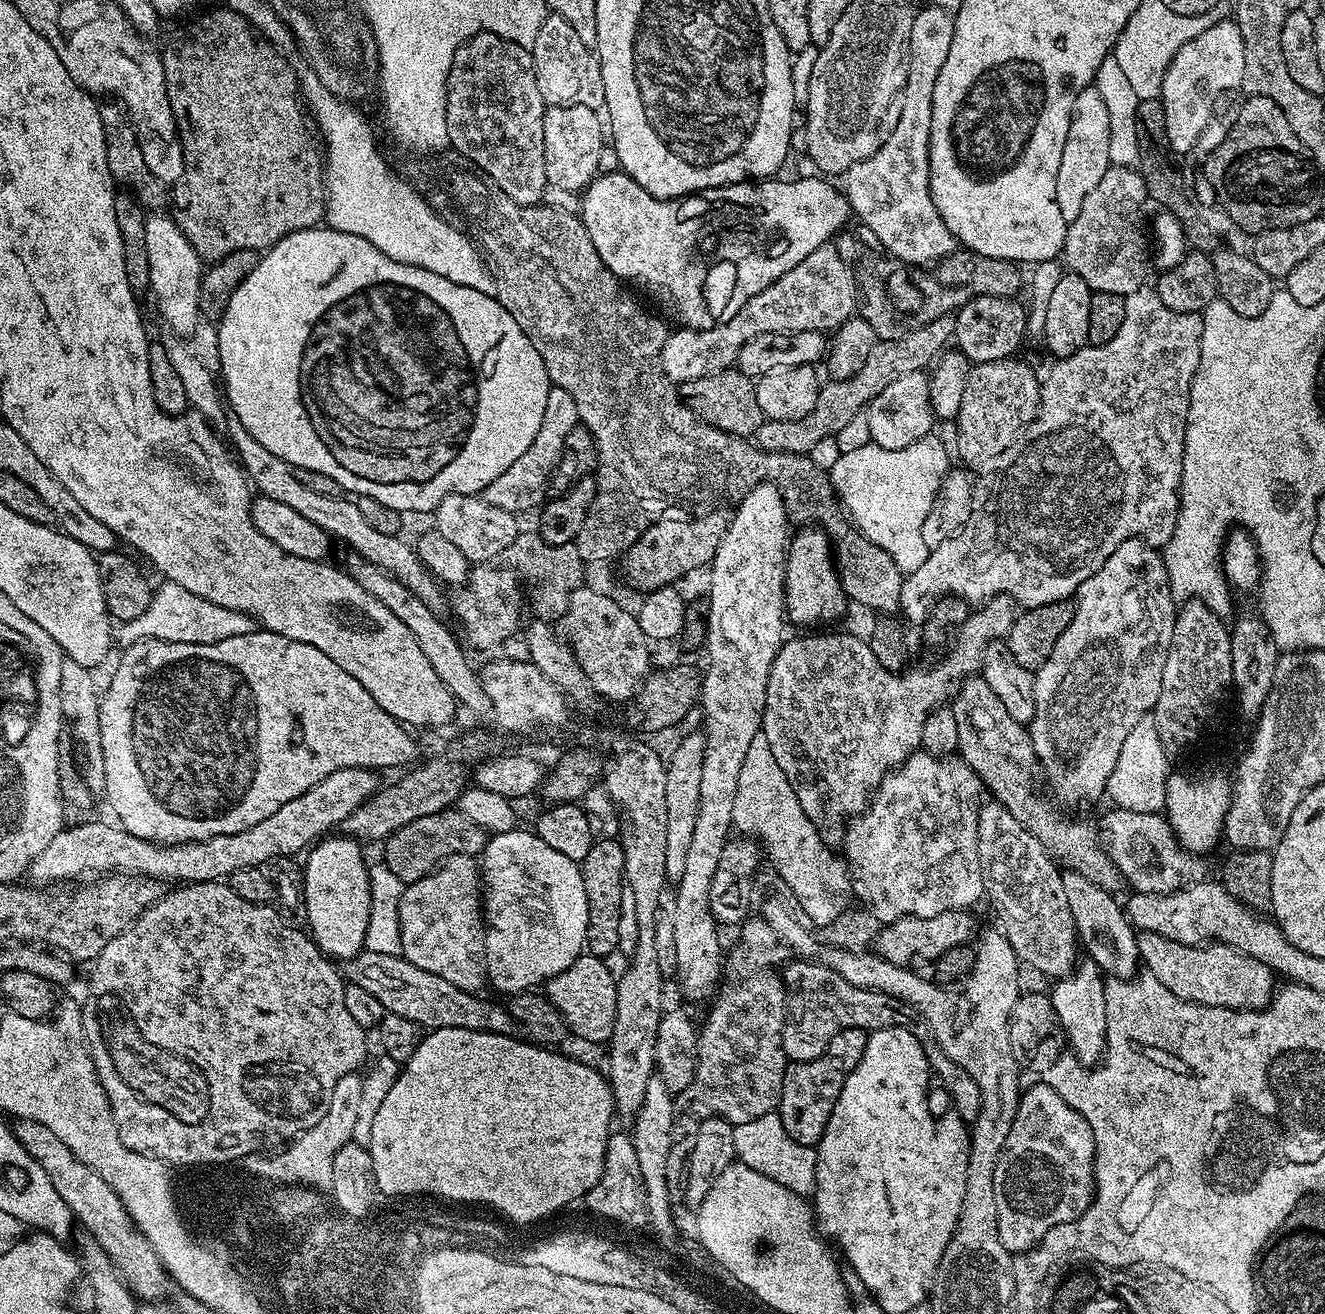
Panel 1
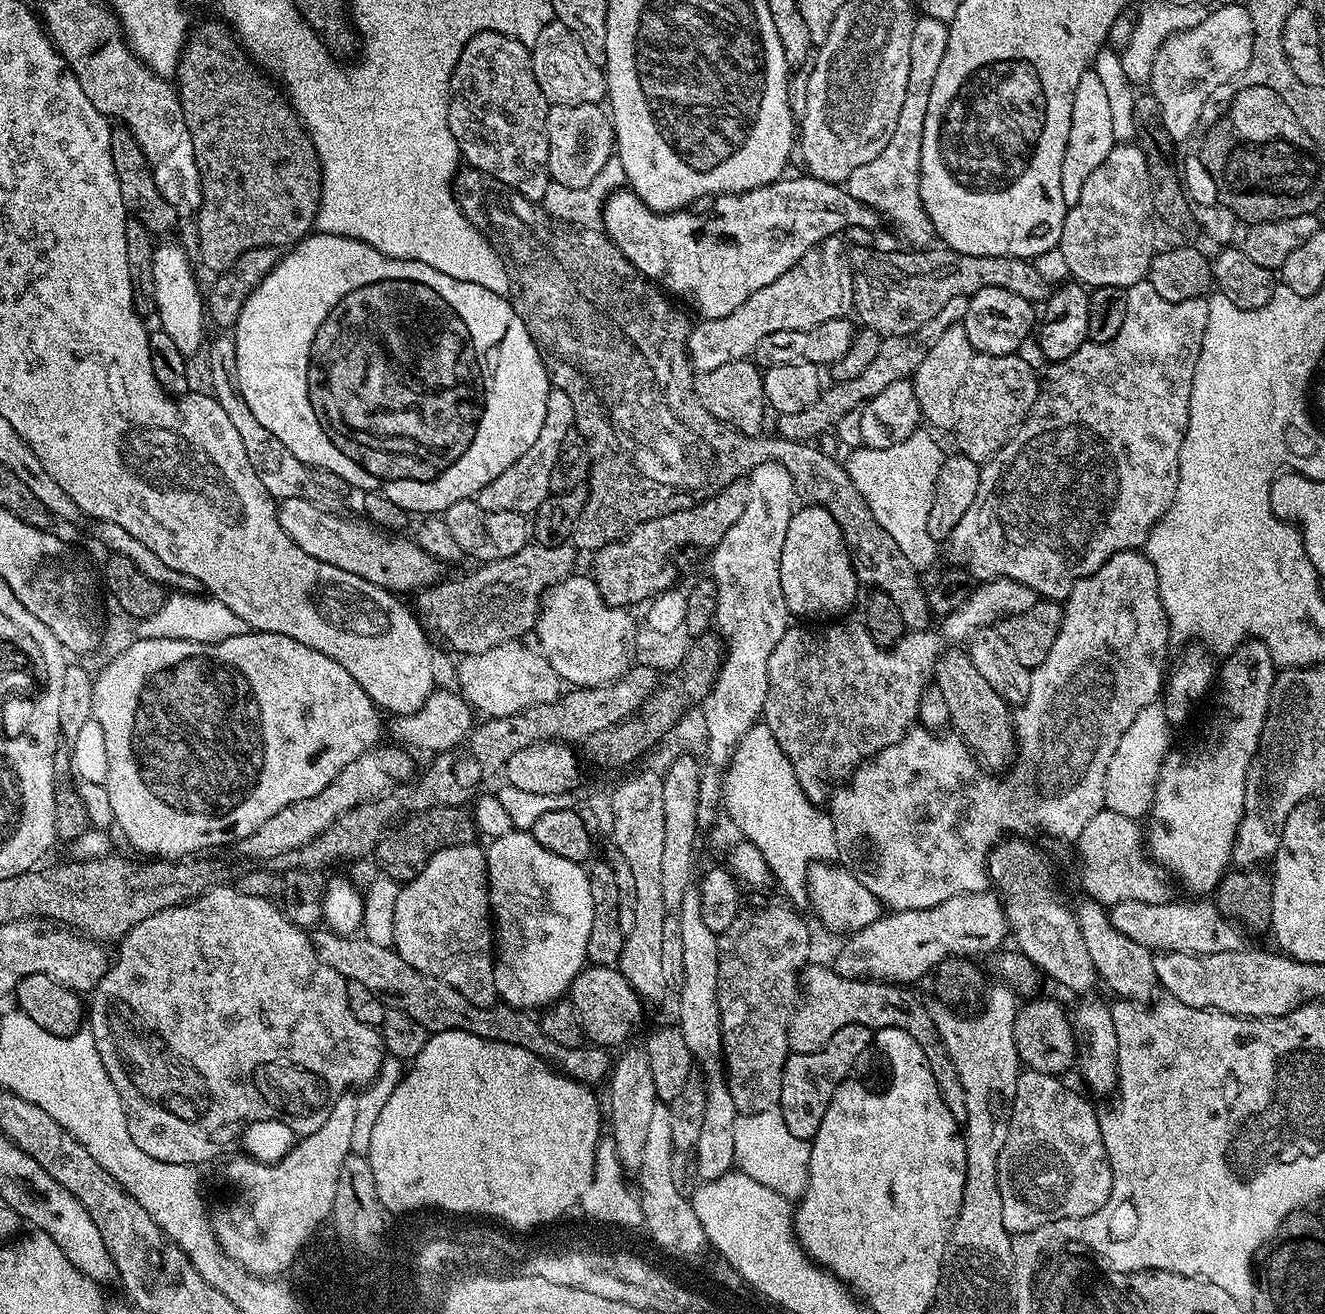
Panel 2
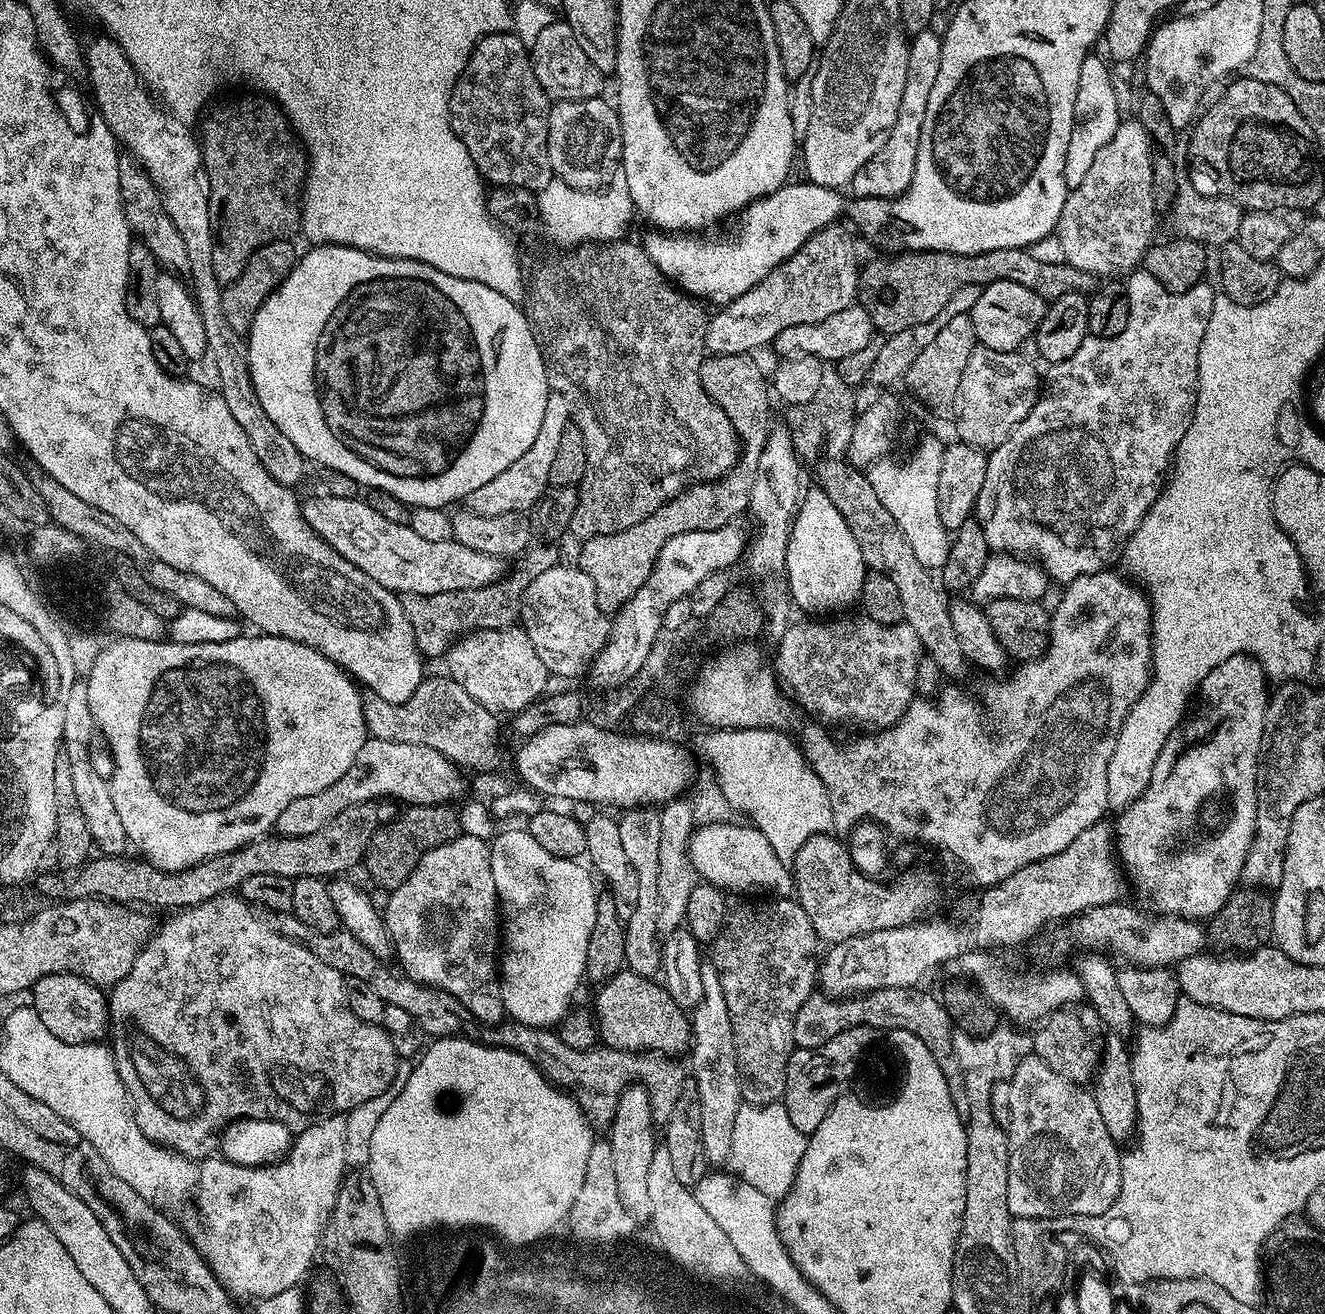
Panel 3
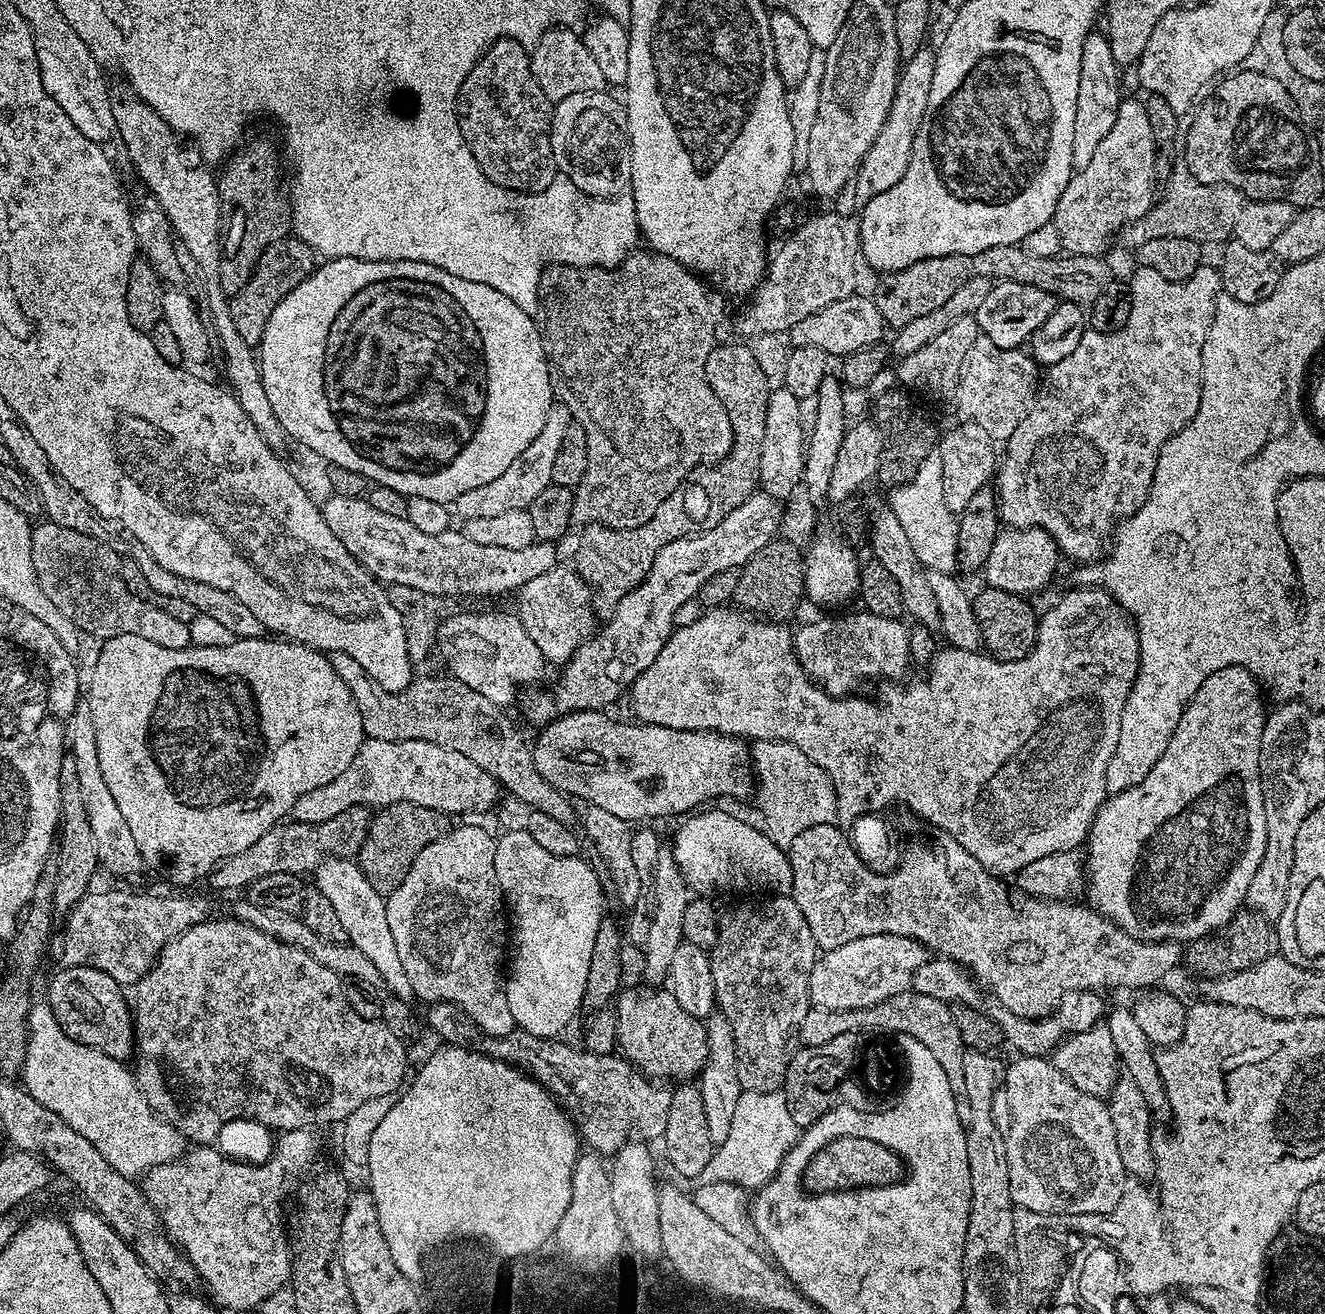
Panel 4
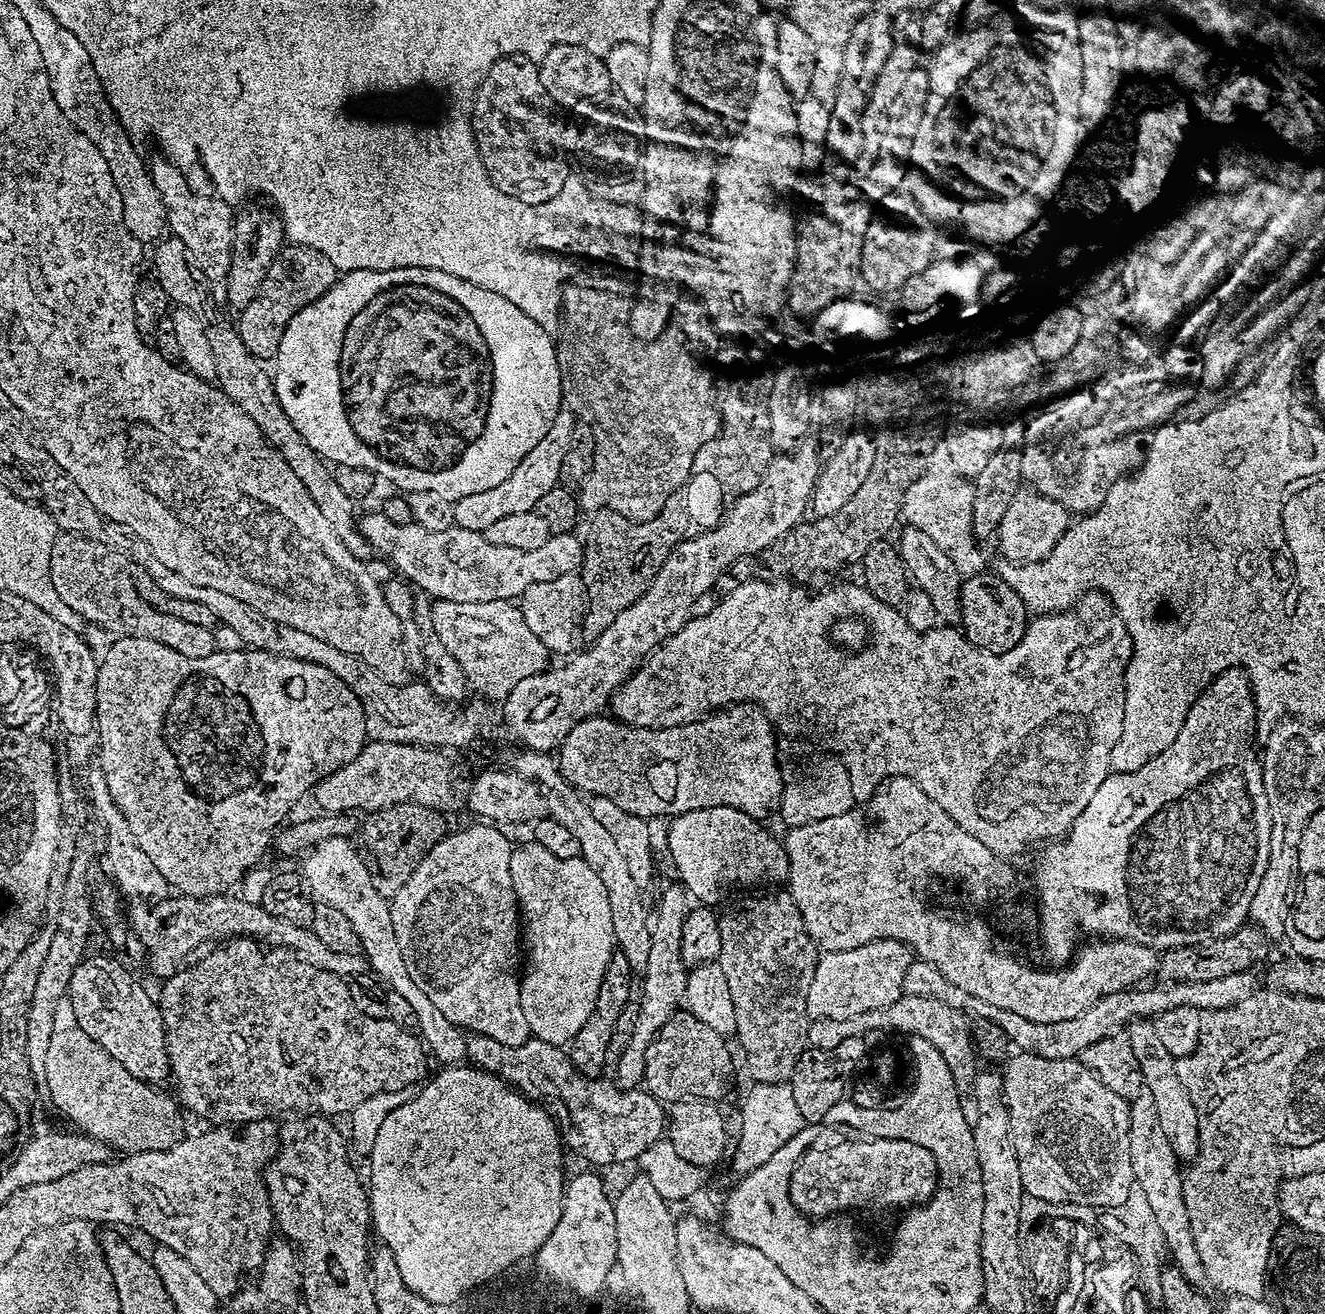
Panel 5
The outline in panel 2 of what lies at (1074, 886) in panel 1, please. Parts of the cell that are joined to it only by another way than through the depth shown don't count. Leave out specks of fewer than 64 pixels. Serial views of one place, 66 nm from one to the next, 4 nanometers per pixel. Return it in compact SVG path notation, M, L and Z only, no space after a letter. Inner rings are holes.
M1081 899L1080 905L1075 905L1078 930L1082 930L1082 938L1086 942L1086 948L1090 950L1090 956L1096 966L1097 977L1115 995L1122 1000L1135 1000L1148 1002L1155 992L1158 992L1158 983L1154 962L1156 956L1153 949L1134 942L1134 938L1126 938L1122 930L1112 925L1112 917L1109 909L1097 900Z

